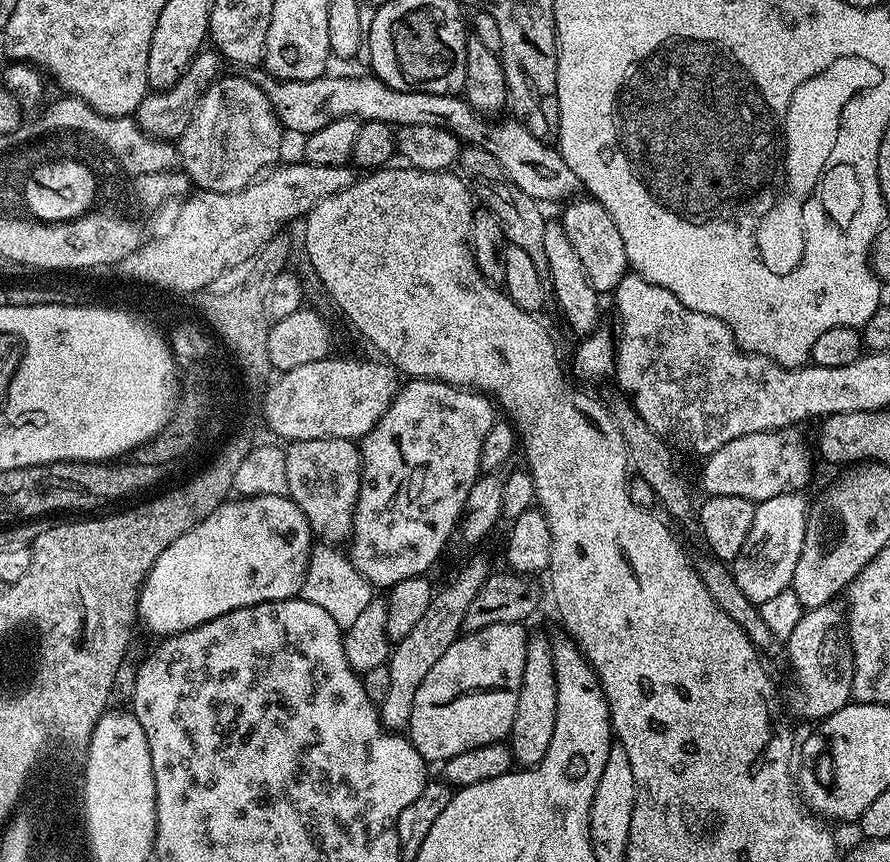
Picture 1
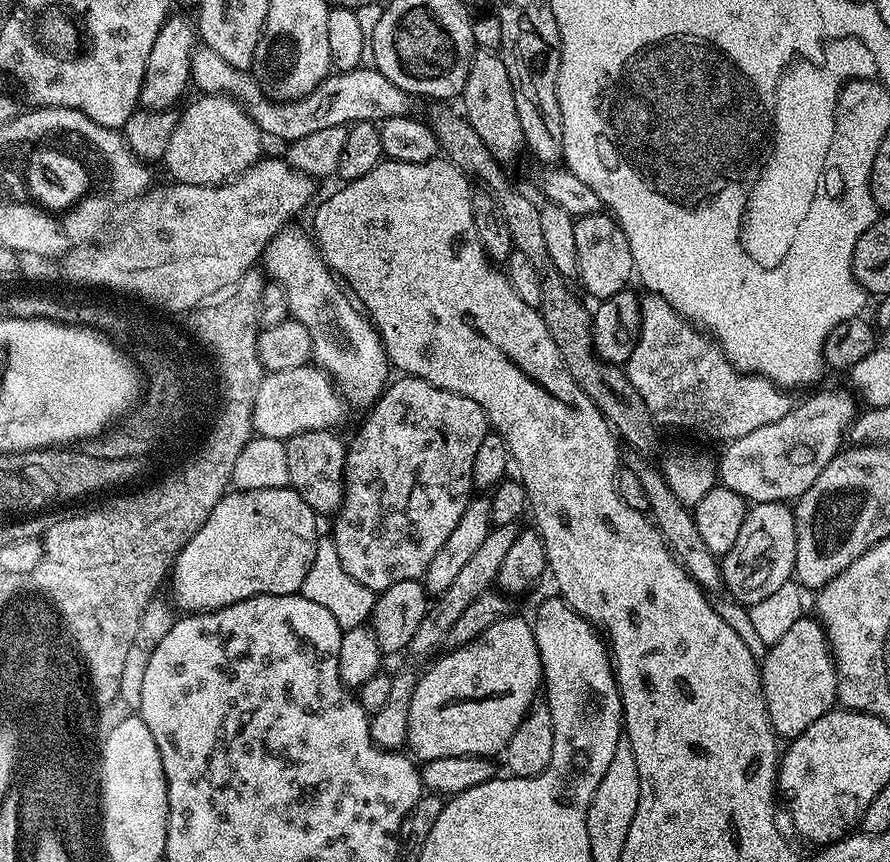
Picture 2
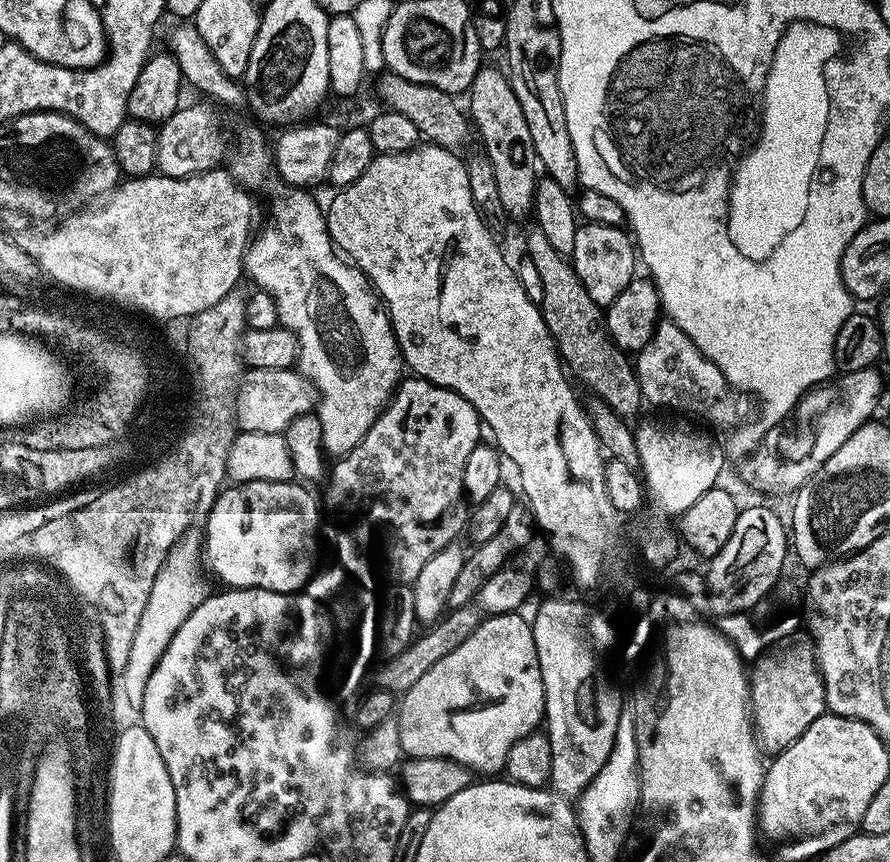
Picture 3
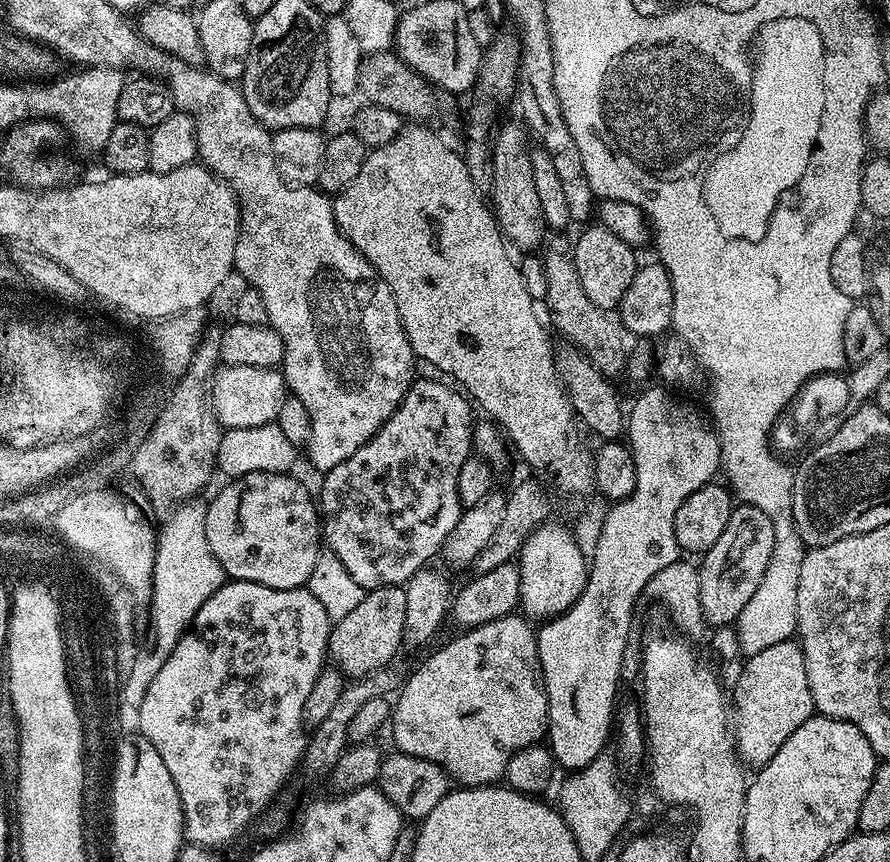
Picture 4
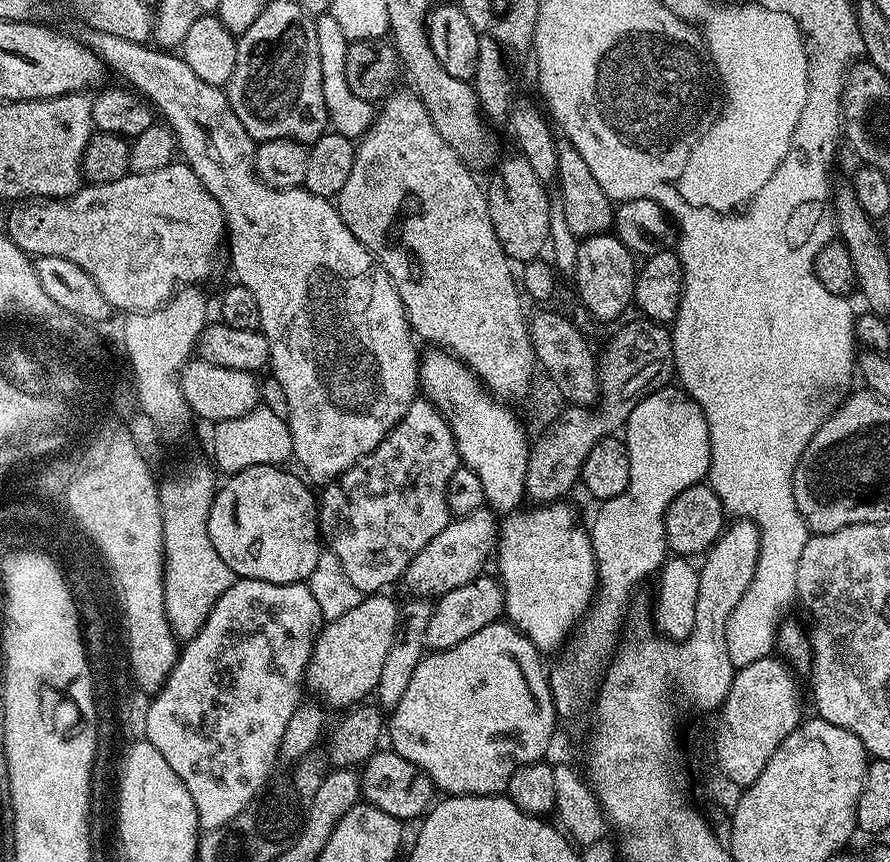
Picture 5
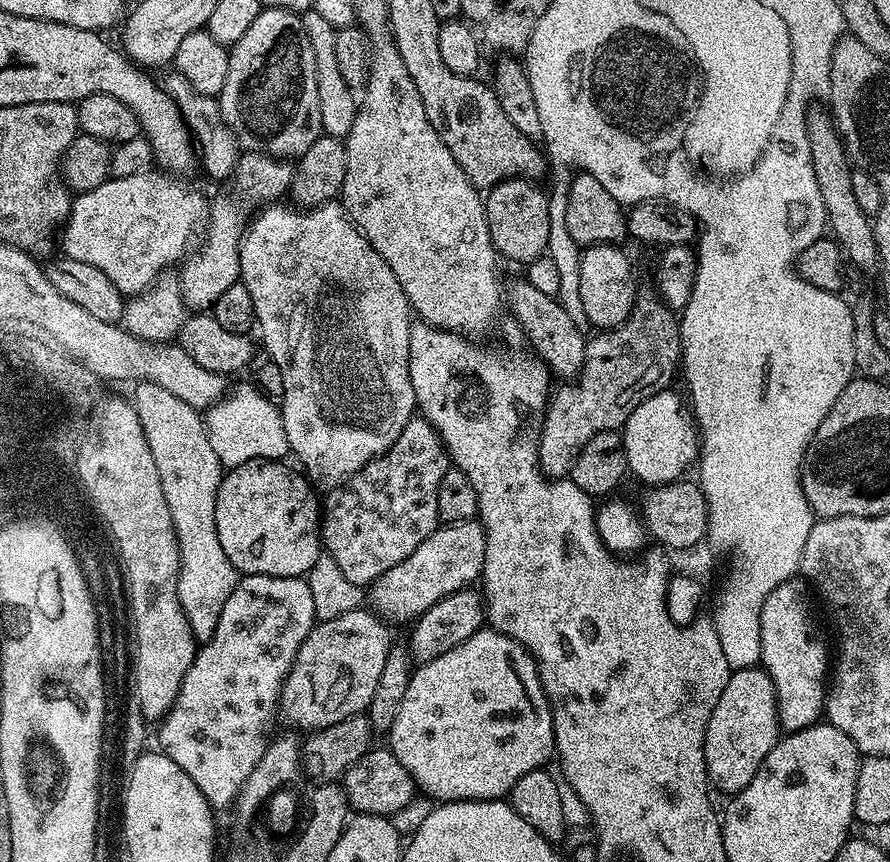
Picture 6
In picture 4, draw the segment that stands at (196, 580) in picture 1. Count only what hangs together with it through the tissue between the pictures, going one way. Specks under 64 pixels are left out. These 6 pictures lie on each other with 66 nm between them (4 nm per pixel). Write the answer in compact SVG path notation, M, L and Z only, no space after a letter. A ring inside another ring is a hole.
M255 472L233 479L228 485L217 494L208 504L206 514L206 538L210 542L210 550L218 558L218 562L223 566L225 573L233 580L249 580L258 582L262 586L271 588L302 588L307 585L310 574L314 574L314 566L318 562L322 551L322 521L318 511L317 501L308 493L308 488L300 480L295 480L295 475L283 472Z

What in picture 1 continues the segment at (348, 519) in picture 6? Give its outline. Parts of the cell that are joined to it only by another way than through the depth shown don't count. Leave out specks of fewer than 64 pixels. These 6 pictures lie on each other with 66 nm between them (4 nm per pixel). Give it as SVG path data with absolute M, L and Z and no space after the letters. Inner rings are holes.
M423 378L409 379L401 387L394 398L394 402L390 402L386 414L382 414L382 418L374 426L374 430L370 430L365 434L358 444L360 449L360 489L358 490L352 535L346 548L346 555L358 570L358 574L362 574L362 578L366 578L377 589L390 590L395 584L406 578L423 576L429 571L427 568L443 554L448 539L451 536L453 539L454 533L457 531L460 516L464 513L464 507L466 506L466 494L470 494L470 486L474 486L477 476L481 475L482 438L486 438L490 426L496 419L498 419L497 409L494 407L493 401L483 392L458 388L454 384L444 384L441 380L426 380Z

